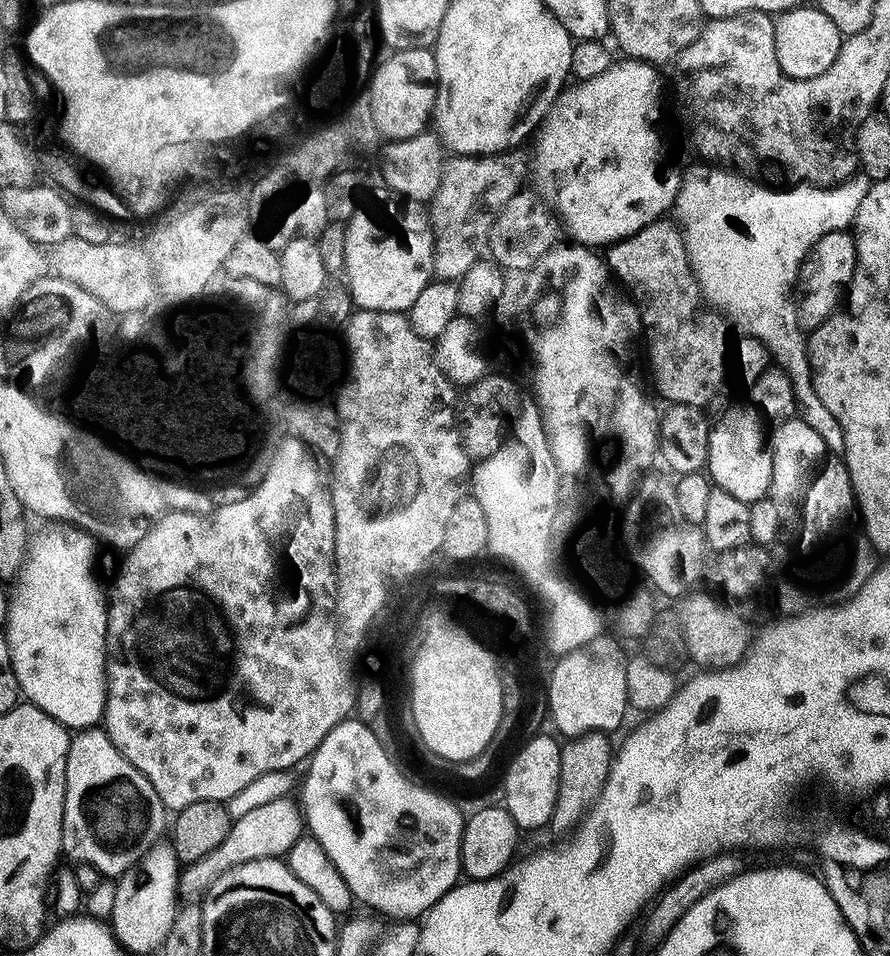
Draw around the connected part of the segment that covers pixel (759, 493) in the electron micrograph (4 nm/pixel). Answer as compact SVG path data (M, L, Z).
M740 404L737 408L726 409L720 421L717 419L713 423L710 434L707 475L715 487L726 490L726 494L734 494L734 498L747 504L765 499L772 487L772 454L763 423L765 421L755 407Z

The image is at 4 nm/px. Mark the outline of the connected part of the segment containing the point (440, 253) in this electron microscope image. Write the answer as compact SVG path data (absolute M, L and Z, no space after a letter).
M520 150L498 152L491 156L461 156L449 159L448 169L444 172L442 186L432 195L430 201L430 219L432 237L434 238L434 254L432 255L432 275L437 280L459 282L485 255L490 238L490 230L506 202L514 198L525 187L524 179L530 176L530 160Z

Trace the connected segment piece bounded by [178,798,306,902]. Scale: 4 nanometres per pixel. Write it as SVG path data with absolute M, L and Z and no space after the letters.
M295 799L275 800L267 806L249 810L242 814L242 818L233 820L226 838L222 838L222 844L210 850L206 858L198 858L198 862L183 865L178 885L179 895L188 902L199 901L208 891L208 887L218 878L222 878L222 874L226 874L226 870L255 860L287 857L290 846L294 846L294 842L298 842L298 838L305 835L305 832L304 818Z

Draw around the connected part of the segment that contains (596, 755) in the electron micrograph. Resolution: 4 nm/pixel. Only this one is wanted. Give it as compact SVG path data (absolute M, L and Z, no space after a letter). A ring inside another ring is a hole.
M584 732L571 737L561 747L561 769L558 775L557 802L553 808L550 828L560 834L571 833L584 819L589 808L596 802L608 777L614 759L614 748L608 745L609 737L603 732Z

